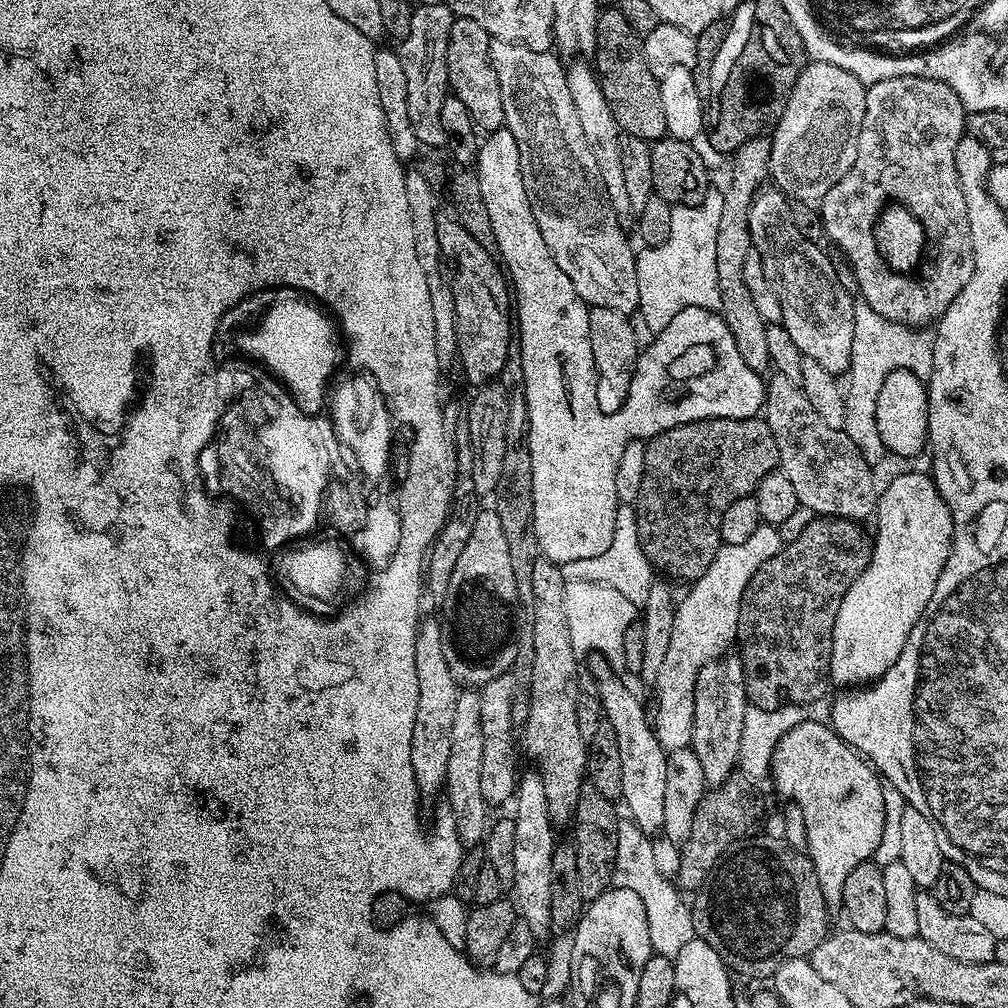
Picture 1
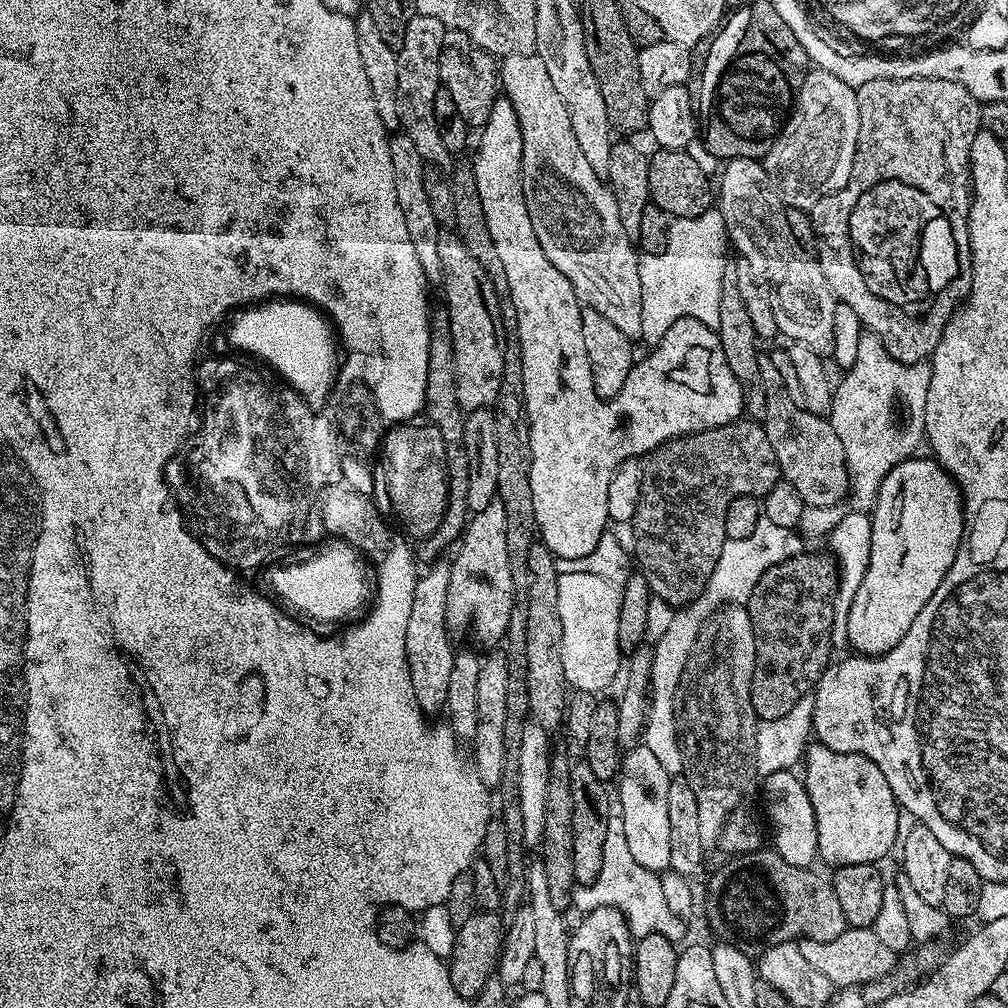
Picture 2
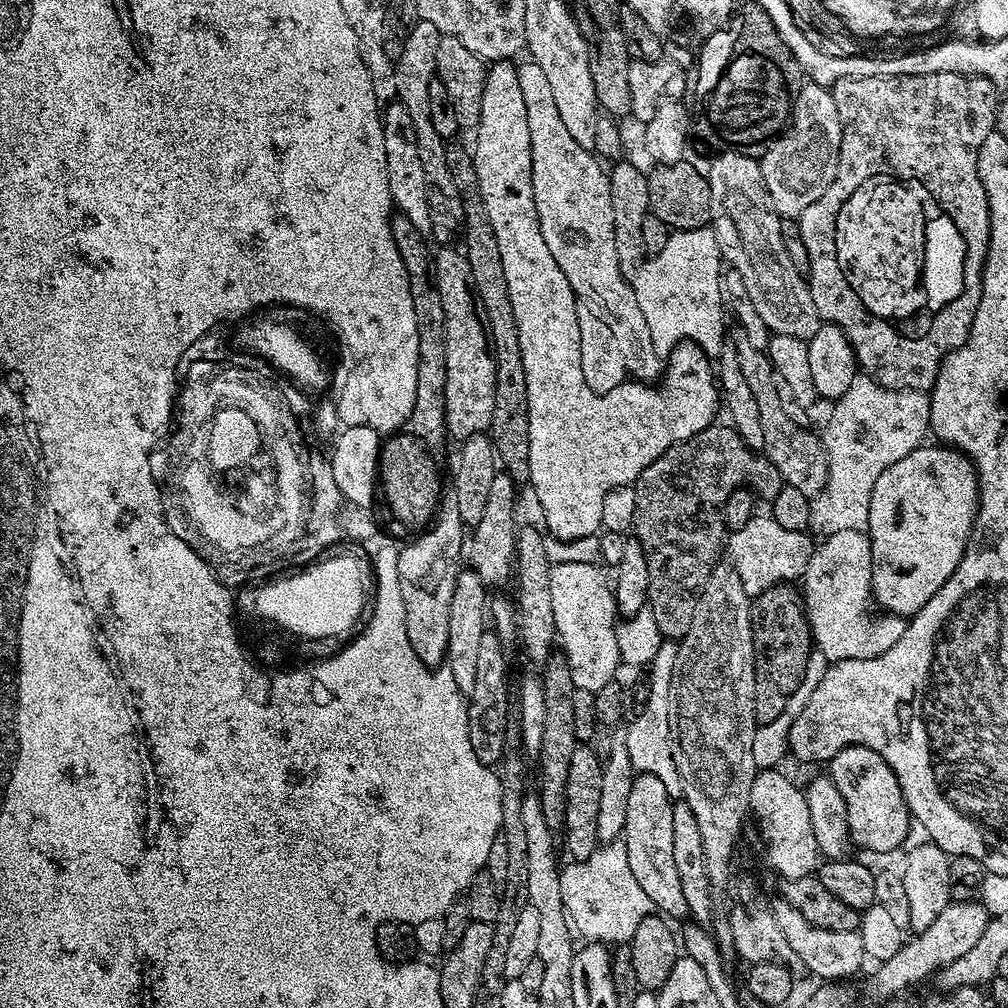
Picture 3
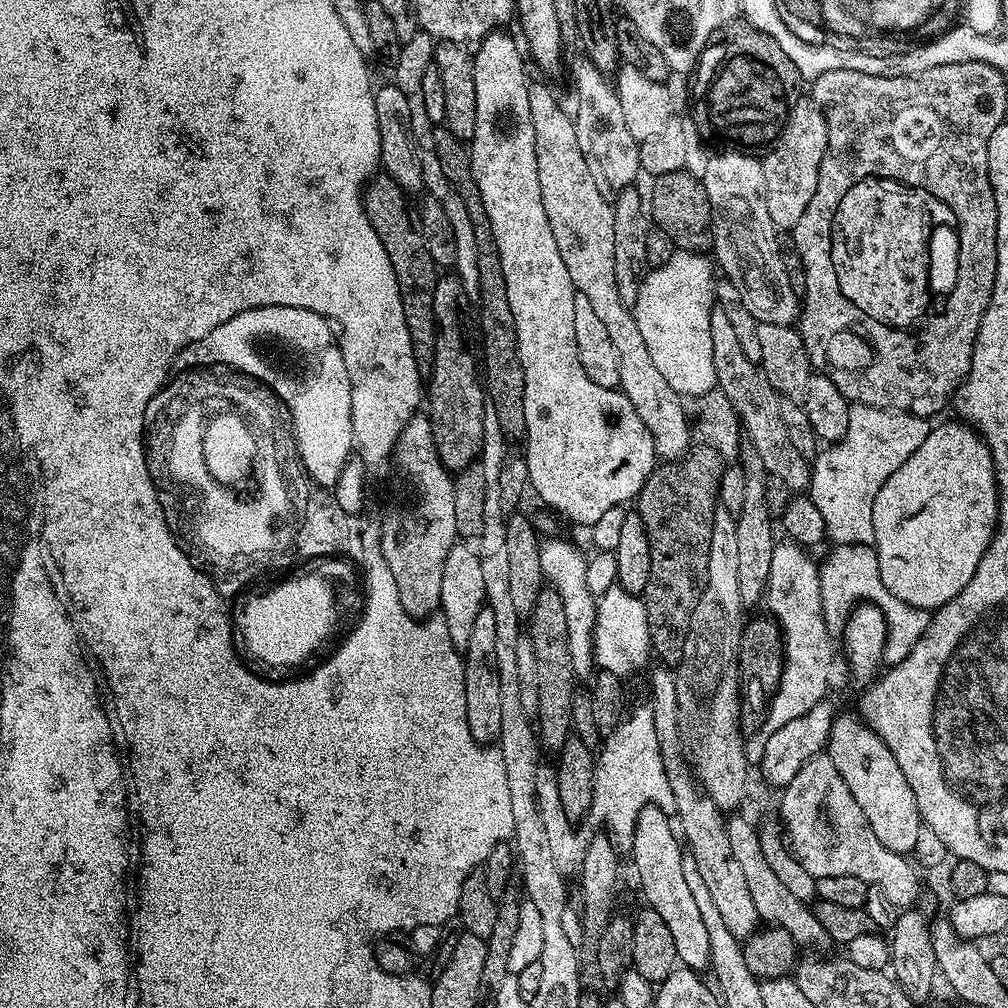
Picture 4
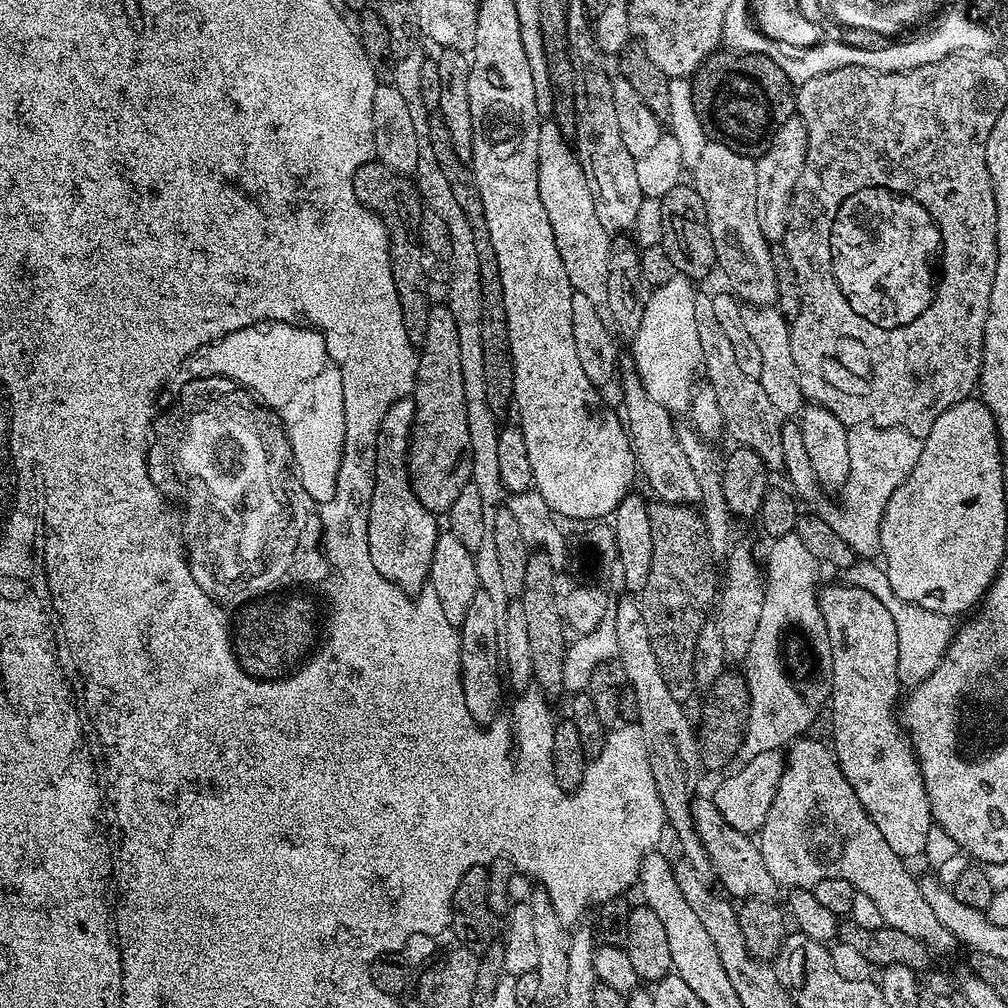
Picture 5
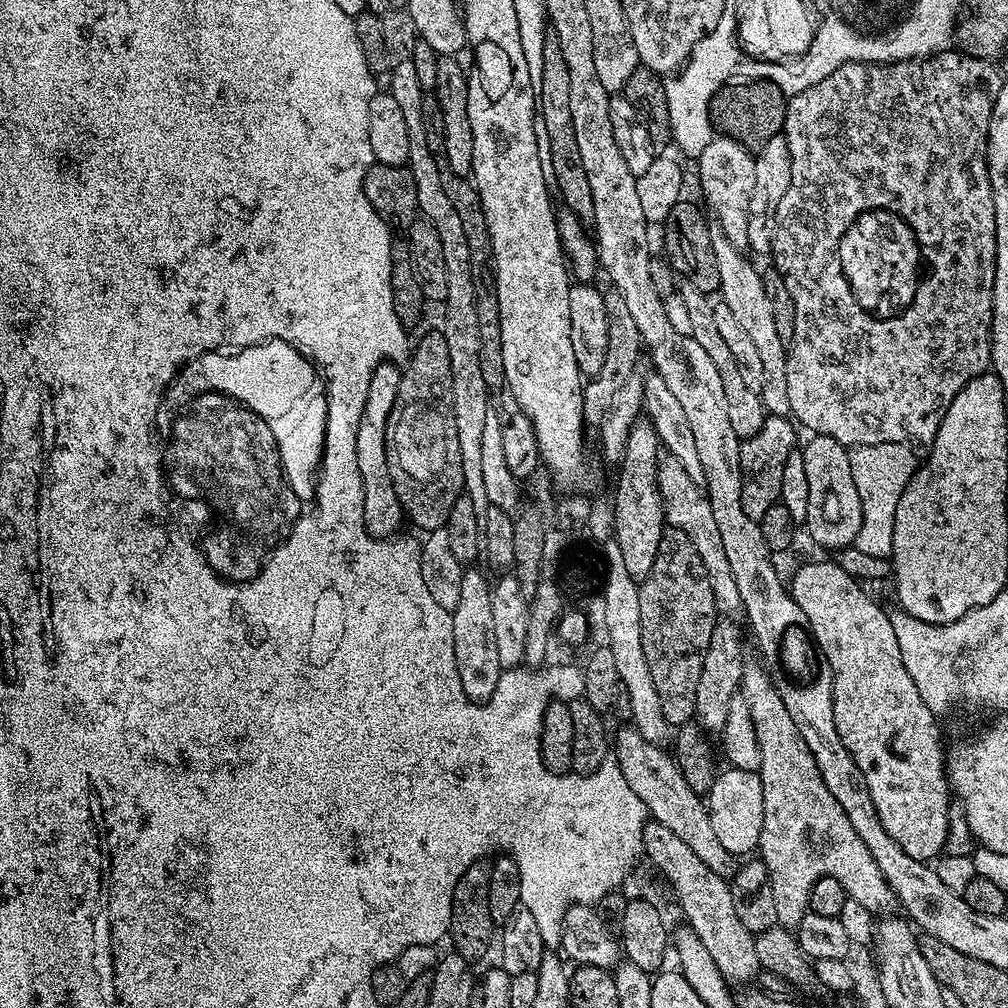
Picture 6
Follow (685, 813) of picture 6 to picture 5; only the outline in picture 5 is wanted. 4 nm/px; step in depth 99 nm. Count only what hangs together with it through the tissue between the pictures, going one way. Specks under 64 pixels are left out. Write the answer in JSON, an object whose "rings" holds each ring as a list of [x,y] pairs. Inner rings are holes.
{"rings":[[[697,799],[692,805],[692,817],[696,823],[696,833],[708,855],[711,869],[720,878],[723,891],[729,897],[737,898],[772,898],[777,894],[778,885],[775,878],[766,870],[762,862],[759,843],[751,835],[734,830],[718,810],[715,799]]]}

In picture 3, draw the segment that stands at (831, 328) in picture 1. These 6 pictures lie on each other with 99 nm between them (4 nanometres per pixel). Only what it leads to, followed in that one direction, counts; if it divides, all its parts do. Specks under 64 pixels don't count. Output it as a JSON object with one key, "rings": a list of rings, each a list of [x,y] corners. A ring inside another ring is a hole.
{"rings":[[[724,150],[706,168],[710,186],[710,227],[716,233],[721,257],[730,263],[731,271],[742,274],[754,310],[766,322],[769,333],[790,334],[809,341],[821,326],[806,276],[798,272],[782,242],[781,216],[772,207],[772,199],[762,178],[760,161],[740,150]]]}

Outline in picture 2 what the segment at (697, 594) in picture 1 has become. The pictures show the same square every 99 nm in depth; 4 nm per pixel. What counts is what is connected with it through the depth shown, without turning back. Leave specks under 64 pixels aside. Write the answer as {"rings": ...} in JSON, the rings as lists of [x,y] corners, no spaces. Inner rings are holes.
{"rings":[[[805,507],[798,531],[787,528],[786,526],[777,526],[776,523],[761,518],[758,526],[754,526],[754,530],[750,534],[750,538],[738,538],[737,540],[727,539],[722,546],[722,554],[718,554],[718,562],[714,566],[714,574],[710,574],[710,582],[706,582],[706,590],[697,600],[691,604],[685,604],[683,608],[674,611],[672,605],[653,599],[652,605],[648,608],[648,636],[660,636],[654,643],[652,648],[652,682],[650,685],[650,712],[653,717],[658,719],[666,719],[668,725],[665,726],[665,736],[661,740],[647,741],[650,750],[654,750],[654,754],[658,758],[658,762],[662,762],[662,766],[669,774],[680,774],[684,770],[684,753],[680,751],[680,741],[676,731],[676,691],[678,690],[678,682],[682,678],[682,670],[686,670],[686,658],[690,658],[690,650],[694,646],[694,642],[700,633],[700,627],[704,625],[704,621],[716,611],[717,608],[725,606],[744,606],[747,605],[750,594],[754,594],[754,586],[758,586],[758,578],[762,578],[762,574],[766,574],[766,570],[770,570],[770,566],[778,566],[778,562],[786,562],[786,558],[794,558],[799,552],[805,551],[806,544],[800,541],[800,534],[804,535],[808,540],[816,540],[819,536],[827,537],[834,530],[841,518],[842,512],[839,507],[835,508],[810,508]]]}

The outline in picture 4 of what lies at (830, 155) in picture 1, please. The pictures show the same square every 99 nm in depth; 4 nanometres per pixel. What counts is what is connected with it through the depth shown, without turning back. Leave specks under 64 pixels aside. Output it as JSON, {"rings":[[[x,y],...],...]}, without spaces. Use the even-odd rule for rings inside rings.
{"rings":[[[811,98],[797,99],[796,103],[792,105],[792,112],[781,129],[780,135],[767,149],[767,152],[769,151],[768,157],[763,157],[762,160],[764,177],[768,187],[764,195],[766,210],[770,210],[770,218],[777,230],[790,230],[798,222],[798,218],[802,218],[806,206],[810,206],[810,198],[814,198],[818,186],[818,174],[822,166],[822,158],[826,154],[827,145],[828,127],[826,126],[824,111]]]}

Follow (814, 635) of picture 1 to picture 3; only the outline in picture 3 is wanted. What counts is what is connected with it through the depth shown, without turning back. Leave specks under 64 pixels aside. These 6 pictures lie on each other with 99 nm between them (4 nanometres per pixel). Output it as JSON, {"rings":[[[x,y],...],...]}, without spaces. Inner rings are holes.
{"rings":[[[791,583],[773,584],[761,596],[751,601],[752,641],[756,655],[756,722],[757,725],[774,722],[787,708],[791,696],[803,682],[803,674],[807,668],[808,659],[814,651],[811,626],[808,624],[808,614],[801,593],[796,592]]]}

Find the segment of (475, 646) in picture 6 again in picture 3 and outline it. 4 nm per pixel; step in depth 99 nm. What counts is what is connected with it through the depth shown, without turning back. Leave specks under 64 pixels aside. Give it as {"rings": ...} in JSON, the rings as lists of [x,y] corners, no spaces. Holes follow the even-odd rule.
{"rings":[[[486,630],[482,634],[482,643],[478,653],[478,663],[474,674],[474,690],[466,698],[468,706],[468,733],[470,746],[483,764],[499,765],[504,757],[506,742],[506,718],[510,715],[508,708],[508,668],[504,665],[505,647],[495,631]]]}

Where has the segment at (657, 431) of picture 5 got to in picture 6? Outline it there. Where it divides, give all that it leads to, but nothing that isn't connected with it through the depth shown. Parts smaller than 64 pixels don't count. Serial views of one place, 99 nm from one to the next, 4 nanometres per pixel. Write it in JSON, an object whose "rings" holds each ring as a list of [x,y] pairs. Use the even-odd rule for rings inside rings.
{"rings":[[[665,455],[656,469],[658,474],[658,490],[664,503],[664,518],[671,527],[682,530],[694,542],[694,550],[698,550],[698,558],[702,558],[702,566],[706,566],[706,574],[710,578],[710,590],[714,590],[717,609],[721,613],[741,611],[738,582],[734,582],[734,574],[730,574],[730,561],[726,558],[726,549],[722,546],[722,534],[718,530],[714,518],[714,510],[710,510],[710,502],[705,489],[694,486],[690,474],[678,462],[676,457]]]}

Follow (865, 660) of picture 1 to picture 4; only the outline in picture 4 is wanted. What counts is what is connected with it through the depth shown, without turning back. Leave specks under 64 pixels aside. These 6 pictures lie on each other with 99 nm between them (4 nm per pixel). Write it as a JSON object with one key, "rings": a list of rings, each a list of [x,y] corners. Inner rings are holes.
{"rings":[[[963,422],[955,423],[940,424],[937,428],[935,425],[926,442],[882,482],[882,490],[874,498],[874,547],[882,584],[891,595],[914,608],[935,610],[953,600],[966,582],[974,578],[974,570],[978,570],[978,562],[982,562],[982,554],[986,554],[996,532],[1000,502],[988,443],[975,428]]]}

